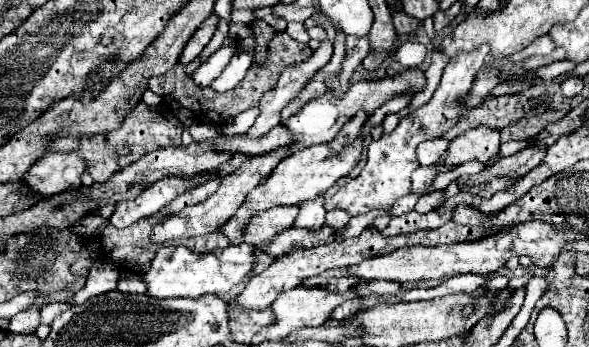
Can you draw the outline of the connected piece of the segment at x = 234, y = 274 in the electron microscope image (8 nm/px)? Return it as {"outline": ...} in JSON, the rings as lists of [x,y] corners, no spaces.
{"outline":[[[237,244],[223,250],[195,252],[187,246],[161,246],[151,262],[149,272],[143,276],[147,294],[155,298],[199,298],[203,294],[225,294],[239,282],[243,282],[257,262],[255,244]]]}

